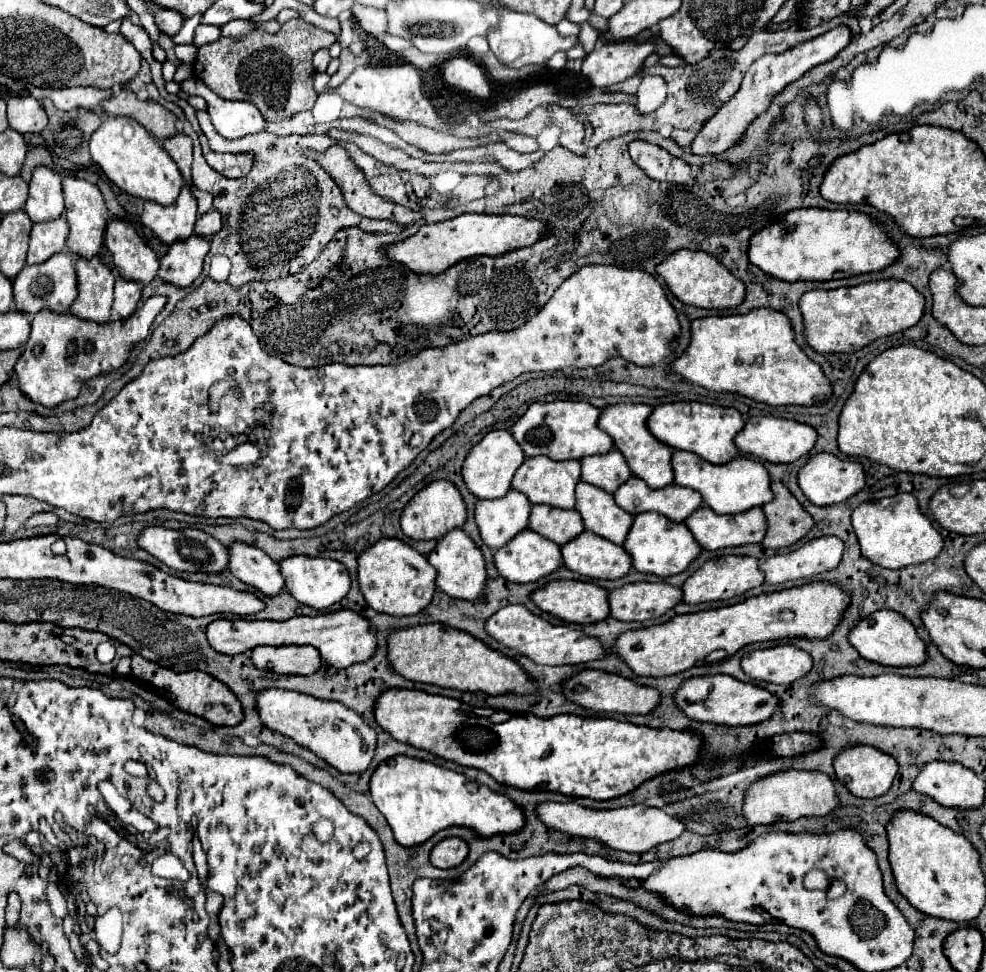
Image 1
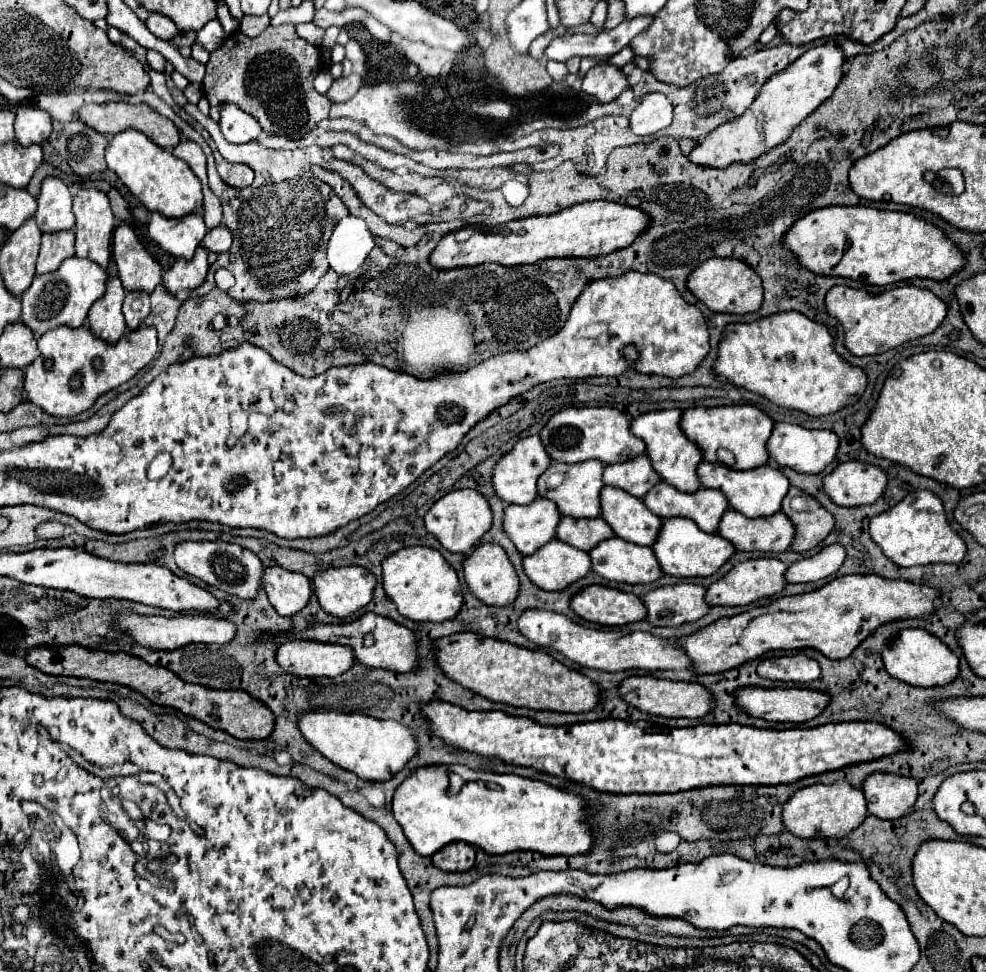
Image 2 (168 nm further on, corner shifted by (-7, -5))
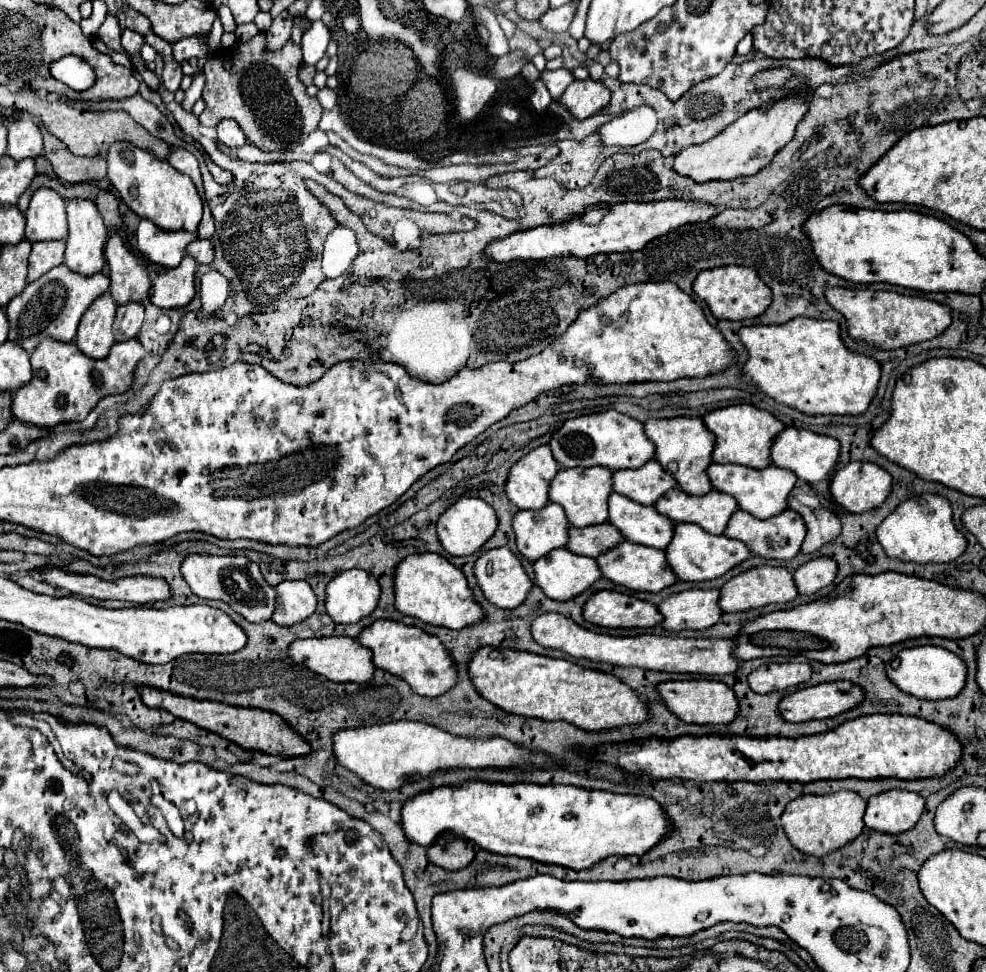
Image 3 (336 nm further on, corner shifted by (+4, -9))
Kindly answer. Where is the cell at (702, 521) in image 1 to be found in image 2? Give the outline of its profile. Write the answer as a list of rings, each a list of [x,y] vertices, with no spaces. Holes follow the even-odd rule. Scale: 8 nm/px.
[[[728,509],[716,535],[732,541],[736,551],[786,551],[794,539],[794,527],[784,513],[750,519]]]

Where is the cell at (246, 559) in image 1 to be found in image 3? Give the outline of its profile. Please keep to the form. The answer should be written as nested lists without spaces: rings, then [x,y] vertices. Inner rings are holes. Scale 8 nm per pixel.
[[[283,581],[277,585],[277,607],[273,621],[281,627],[293,627],[317,609],[317,595],[307,581]]]

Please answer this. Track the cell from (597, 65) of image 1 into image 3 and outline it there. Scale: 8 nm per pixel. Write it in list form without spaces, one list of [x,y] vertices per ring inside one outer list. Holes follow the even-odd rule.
[[[585,79],[585,81],[573,81],[565,89],[565,93],[559,97],[559,105],[567,107],[569,113],[573,113],[573,117],[587,119],[605,109],[609,99],[611,91],[605,85],[593,79]]]

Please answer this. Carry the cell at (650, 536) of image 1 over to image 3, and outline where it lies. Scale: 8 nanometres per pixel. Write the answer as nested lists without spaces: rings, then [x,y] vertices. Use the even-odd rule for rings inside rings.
[[[677,523],[673,541],[667,547],[667,561],[681,581],[717,579],[749,557],[753,557],[753,553],[745,543],[737,539],[729,539],[725,535],[705,533],[699,525],[693,525],[693,523]]]

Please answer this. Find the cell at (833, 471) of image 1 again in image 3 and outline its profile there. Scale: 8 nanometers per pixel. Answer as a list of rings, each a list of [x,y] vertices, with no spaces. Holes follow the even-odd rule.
[[[851,461],[833,475],[829,491],[849,513],[865,513],[877,509],[889,497],[891,481],[891,475],[883,467]]]

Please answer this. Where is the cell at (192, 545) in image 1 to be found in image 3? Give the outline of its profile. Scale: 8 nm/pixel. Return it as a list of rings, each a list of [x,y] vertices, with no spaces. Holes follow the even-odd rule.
[[[189,555],[181,573],[195,595],[201,599],[219,599],[229,603],[239,615],[251,623],[269,621],[277,605],[277,589],[269,585],[257,563],[251,563],[247,557],[215,557],[215,555]]]

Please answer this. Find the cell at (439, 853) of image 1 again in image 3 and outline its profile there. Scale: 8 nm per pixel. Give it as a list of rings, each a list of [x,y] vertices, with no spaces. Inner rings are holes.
[[[441,833],[437,841],[427,849],[431,863],[455,871],[469,865],[475,857],[475,847],[469,845],[463,837],[453,837],[451,833]]]

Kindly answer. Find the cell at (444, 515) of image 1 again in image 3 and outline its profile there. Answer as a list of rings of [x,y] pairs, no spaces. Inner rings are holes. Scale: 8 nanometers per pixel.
[[[463,497],[441,515],[437,521],[437,533],[449,555],[473,555],[495,535],[497,525],[497,513],[489,503],[481,501],[479,497]]]

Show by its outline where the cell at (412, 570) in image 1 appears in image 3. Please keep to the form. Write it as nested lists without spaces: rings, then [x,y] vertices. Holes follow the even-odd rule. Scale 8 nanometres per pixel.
[[[437,553],[409,555],[399,563],[395,571],[395,607],[405,615],[419,617],[425,623],[447,629],[463,629],[485,619],[485,611],[479,603],[475,603],[463,571]]]

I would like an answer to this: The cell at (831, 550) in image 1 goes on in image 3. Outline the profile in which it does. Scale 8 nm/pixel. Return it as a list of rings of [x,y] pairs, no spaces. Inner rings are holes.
[[[817,557],[795,571],[795,583],[799,593],[813,595],[819,589],[831,585],[835,575],[837,575],[837,563],[829,557]]]

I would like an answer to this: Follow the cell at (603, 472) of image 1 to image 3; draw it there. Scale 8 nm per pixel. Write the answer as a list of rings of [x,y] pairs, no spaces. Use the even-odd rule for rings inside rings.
[[[649,461],[639,469],[619,469],[613,473],[613,489],[637,503],[653,505],[669,489],[675,489],[671,473],[667,473],[659,461]]]

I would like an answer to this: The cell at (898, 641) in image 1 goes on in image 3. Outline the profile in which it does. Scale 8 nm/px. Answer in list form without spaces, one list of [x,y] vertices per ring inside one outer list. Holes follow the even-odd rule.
[[[925,645],[925,647],[903,649],[899,667],[893,667],[889,663],[887,675],[901,691],[915,695],[919,699],[947,699],[947,697],[955,697],[965,687],[967,665],[959,655],[955,655],[943,647]]]

